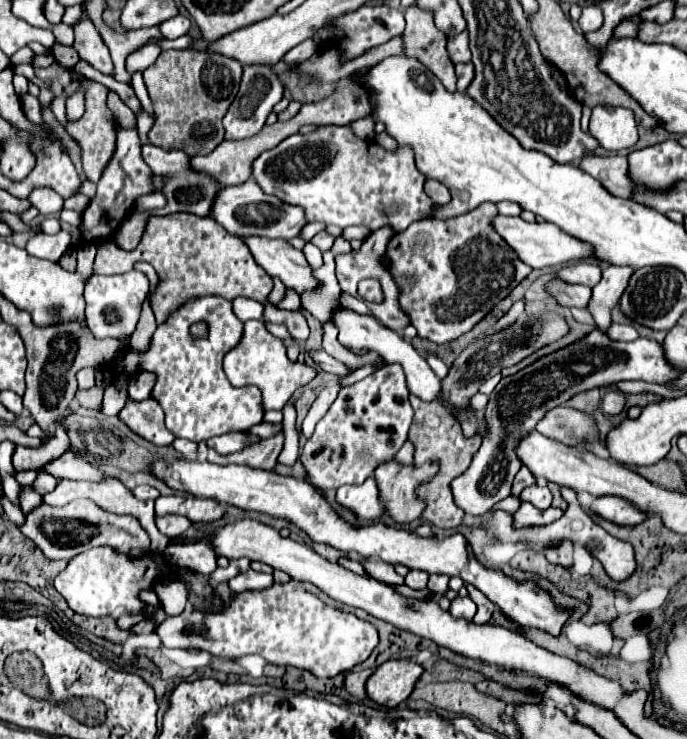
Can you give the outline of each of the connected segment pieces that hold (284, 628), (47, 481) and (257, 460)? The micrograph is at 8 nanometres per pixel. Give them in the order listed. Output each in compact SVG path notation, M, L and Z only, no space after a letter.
M293 579L287 583L273 583L259 591L233 593L229 605L221 607L221 611L197 611L191 607L161 623L157 635L163 647L169 649L199 649L233 661L259 653L271 665L291 665L327 679L363 663L379 645L375 625L353 613L325 605L317 595L305 591Z
M43 471L39 473L37 481L33 483L33 487L35 487L35 489L41 493L41 495L45 495L45 493L47 493L47 491L51 491L51 489L55 489L55 485L57 485L57 483L55 483L55 479L53 479L51 475L43 473Z
M283 433L273 435L269 439L261 439L261 443L255 443L253 447L245 447L245 451L237 451L233 455L219 455L217 451L209 449L209 463L217 465L249 465L255 469L271 471L275 467L275 461L283 449Z

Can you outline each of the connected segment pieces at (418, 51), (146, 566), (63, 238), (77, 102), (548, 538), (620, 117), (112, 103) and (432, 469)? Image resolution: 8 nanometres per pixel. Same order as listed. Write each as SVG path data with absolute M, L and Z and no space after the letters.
M411 5L405 9L407 27L403 31L405 57L419 59L435 73L447 91L455 91L455 69L447 53L447 35L433 23L433 13Z
M95 547L91 551L73 557L67 569L57 575L55 587L65 597L69 607L81 615L105 617L105 615L115 615L117 611L139 613L141 609L145 609L145 605L139 601L139 591L153 589L159 571L161 565L155 561L153 555L143 555L133 559L113 551L111 547Z
M59 231L55 235L37 233L27 241L27 253L39 259L47 259L47 261L59 261L61 255L73 247L75 243L69 231Z
M77 89L73 95L67 99L67 119L77 121L85 113L85 91Z
M561 487L561 497L567 501L567 511L563 513L563 517L551 525L545 525L545 527L529 527L529 529L513 529L511 527L511 515L505 513L505 511L497 511L493 513L493 517L489 513L485 513L481 517L483 523L489 525L489 529L493 529L493 535L499 539L499 541L539 541L541 545L557 545L565 539L569 541L577 541L579 545L583 545L585 549L589 549L603 565L603 569L607 571L607 575L613 579L613 581L623 581L627 579L633 571L635 571L635 557L633 557L633 547L613 535L609 535L605 529L601 529L597 523L593 523L593 519L581 509L579 501L577 501L577 495L573 489L569 487Z
M595 107L591 113L589 133L607 151L631 149L639 135L633 111L625 107Z
M109 93L109 97L107 97L107 107L113 111L113 117L115 117L115 121L117 121L119 125L123 125L123 127L133 127L133 125L135 125L135 115L133 115L133 111L119 99L117 93Z
M391 459L377 467L375 479L381 487L381 499L385 501L387 513L397 523L411 523L423 515L425 501L417 499L417 487L425 485L433 475L437 475L437 461L415 467Z

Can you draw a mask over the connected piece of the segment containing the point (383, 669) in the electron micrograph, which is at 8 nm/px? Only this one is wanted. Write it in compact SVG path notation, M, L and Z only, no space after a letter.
M389 659L369 677L367 693L383 707L397 707L411 695L421 675L423 665L411 659Z

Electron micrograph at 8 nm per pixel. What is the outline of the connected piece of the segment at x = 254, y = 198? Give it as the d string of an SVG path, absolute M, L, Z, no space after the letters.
M249 179L241 185L233 185L227 189L223 187L217 195L211 217L219 225L223 225L231 235L237 235L237 237L259 235L259 237L269 237L269 239L277 239L277 237L291 239L291 237L297 237L301 229L307 225L307 219L301 207L281 203L281 199L263 193L261 187L255 183L255 179Z

